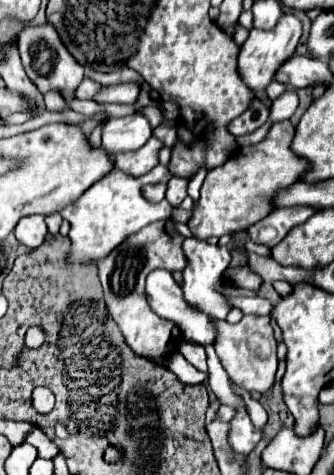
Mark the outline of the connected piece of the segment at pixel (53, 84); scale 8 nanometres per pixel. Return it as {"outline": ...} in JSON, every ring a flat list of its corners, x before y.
{"outline":[[45,23,41,27,25,25,17,35,17,45,19,45,19,55,23,59,25,73,37,85,37,89,41,93,57,89,67,101,71,101,75,87,83,81,83,67,73,59,73,55,69,55,69,51,65,51,65,45,61,43,55,27,51,27,51,23]]}

